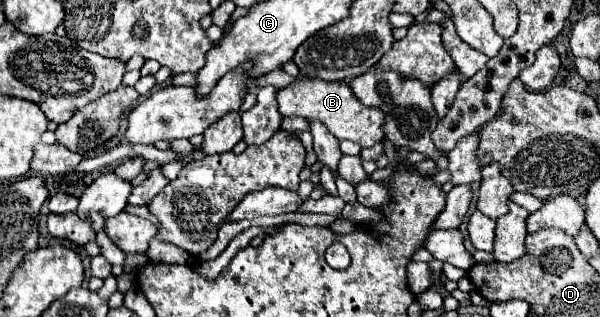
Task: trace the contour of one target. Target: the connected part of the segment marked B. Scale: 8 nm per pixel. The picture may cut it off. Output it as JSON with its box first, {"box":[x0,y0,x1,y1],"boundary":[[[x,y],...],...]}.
{"box":[276,76,384,148],"boundary":[[[308,76],[296,78],[292,84],[278,90],[276,100],[282,116],[302,116],[306,120],[320,120],[338,140],[352,140],[358,142],[362,148],[374,146],[376,142],[384,140],[382,110],[374,106],[364,106],[346,82],[324,82]]]}

